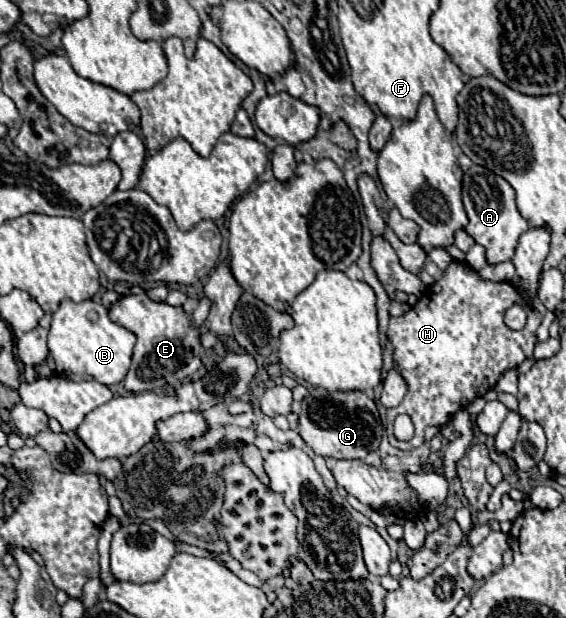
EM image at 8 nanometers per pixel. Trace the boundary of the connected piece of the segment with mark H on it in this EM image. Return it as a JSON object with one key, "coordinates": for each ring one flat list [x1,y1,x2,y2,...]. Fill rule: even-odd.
{"coordinates":[[451,261,443,277,429,285,407,313,391,317,387,337,393,345,393,365,407,383,403,403,387,409,387,437,393,447,409,451,423,445,425,427,449,423,459,409,493,389,505,371,533,357,533,335,543,317,531,307,525,327,511,331,503,323,503,315,515,299,519,299,519,291,515,291,513,283,485,281,467,263],[399,413,407,413,413,419,415,435,411,441,397,441,393,435,393,419]]}

